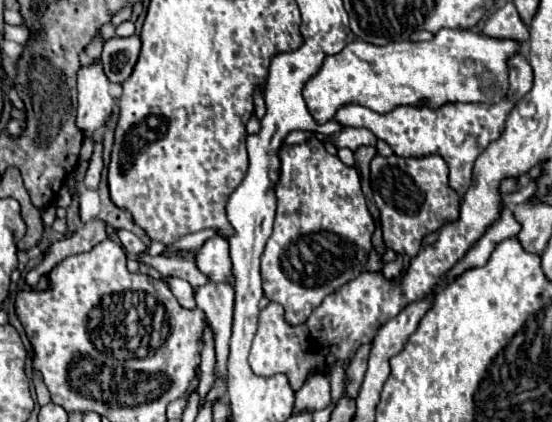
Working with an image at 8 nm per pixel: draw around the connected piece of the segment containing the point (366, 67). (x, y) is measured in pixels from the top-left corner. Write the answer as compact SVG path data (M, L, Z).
M439 29L431 41L397 41L383 47L365 43L365 41L351 41L339 55L327 55L321 69L305 83L303 97L311 117L317 123L327 123L333 119L339 107L357 103L369 107L377 113L387 113L399 105L419 105L429 103L431 107L439 107L445 103L495 103L501 101L507 93L507 59L519 51L517 41L503 41L493 39L487 35L477 35L465 29Z

